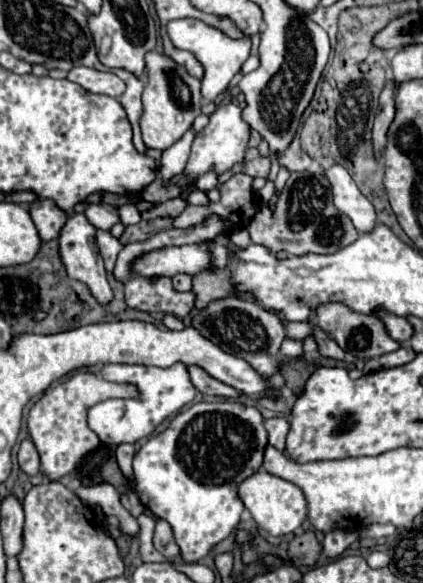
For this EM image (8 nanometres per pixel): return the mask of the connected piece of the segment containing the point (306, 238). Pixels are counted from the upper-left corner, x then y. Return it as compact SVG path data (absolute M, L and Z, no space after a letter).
M290 173L290 179L278 195L276 209L260 205L248 223L248 233L252 241L272 251L286 251L288 255L334 253L358 237L350 217L334 207L328 179L312 173Z

